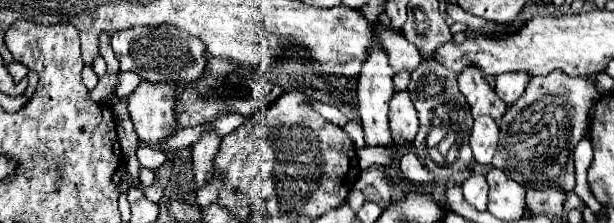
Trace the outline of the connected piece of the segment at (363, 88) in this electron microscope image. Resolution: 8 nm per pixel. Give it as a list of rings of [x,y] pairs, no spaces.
[[[370,52],[366,64],[362,64],[362,76],[360,76],[360,86],[358,86],[358,112],[360,112],[360,122],[364,128],[364,142],[366,146],[382,146],[390,148],[390,130],[388,130],[388,102],[394,94],[392,90],[392,68],[388,66],[386,56],[382,52]]]

